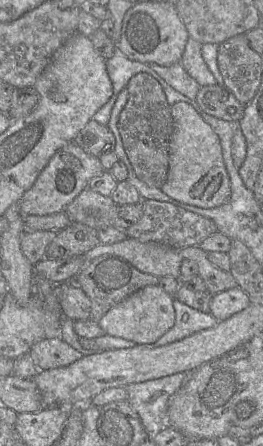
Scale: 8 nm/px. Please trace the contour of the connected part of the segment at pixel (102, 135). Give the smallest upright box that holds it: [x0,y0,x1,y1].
[73,119,115,157]

